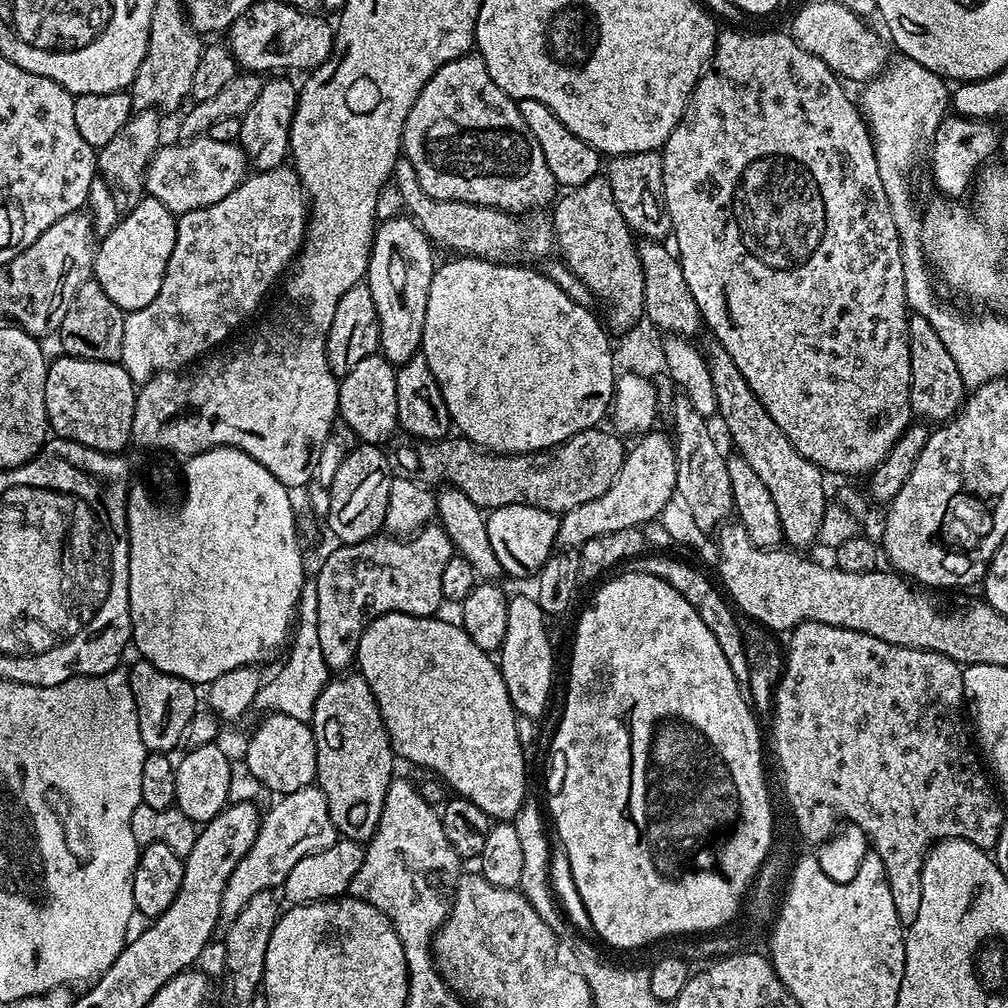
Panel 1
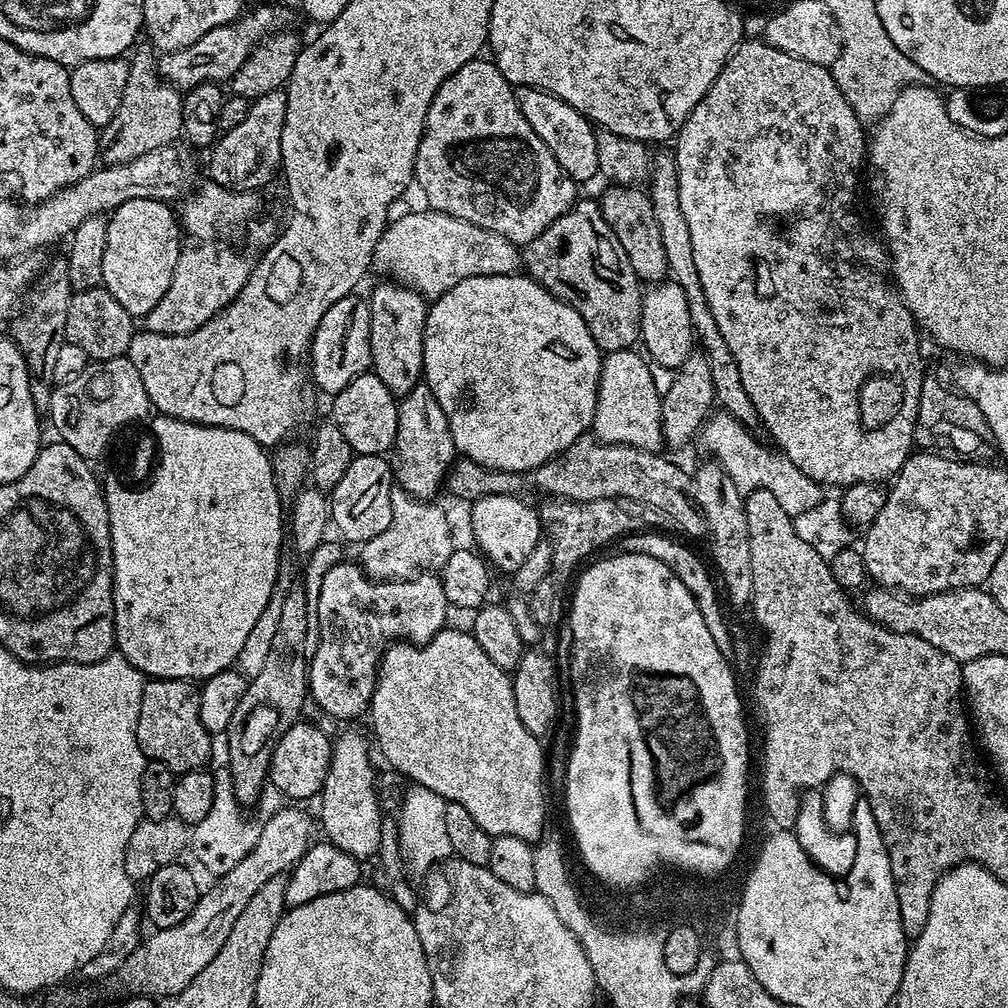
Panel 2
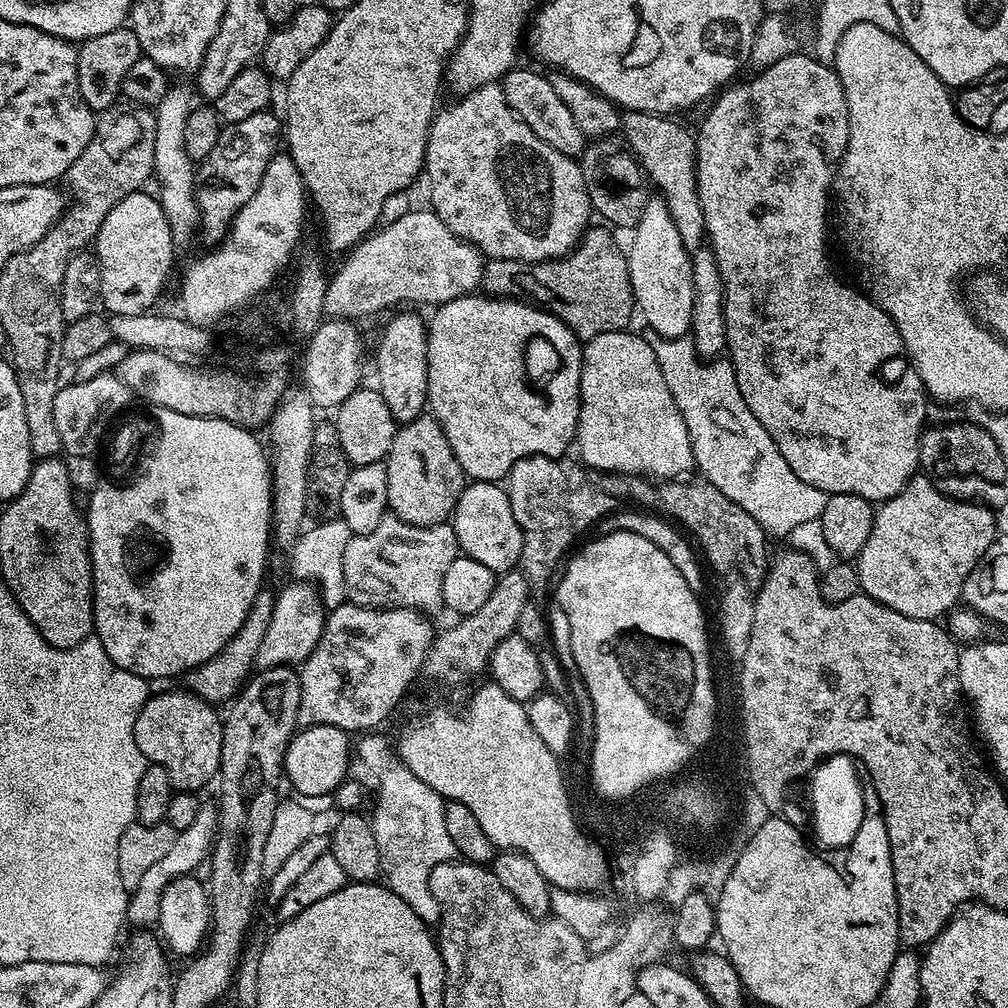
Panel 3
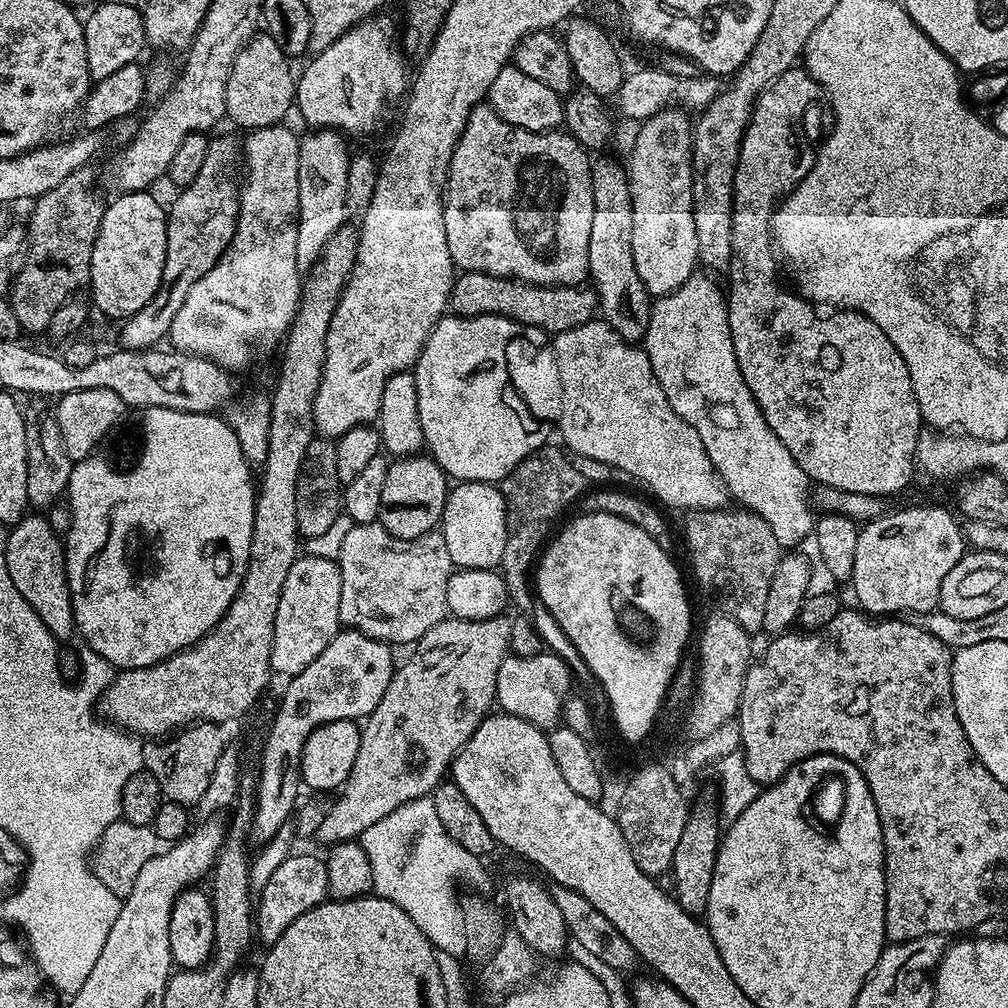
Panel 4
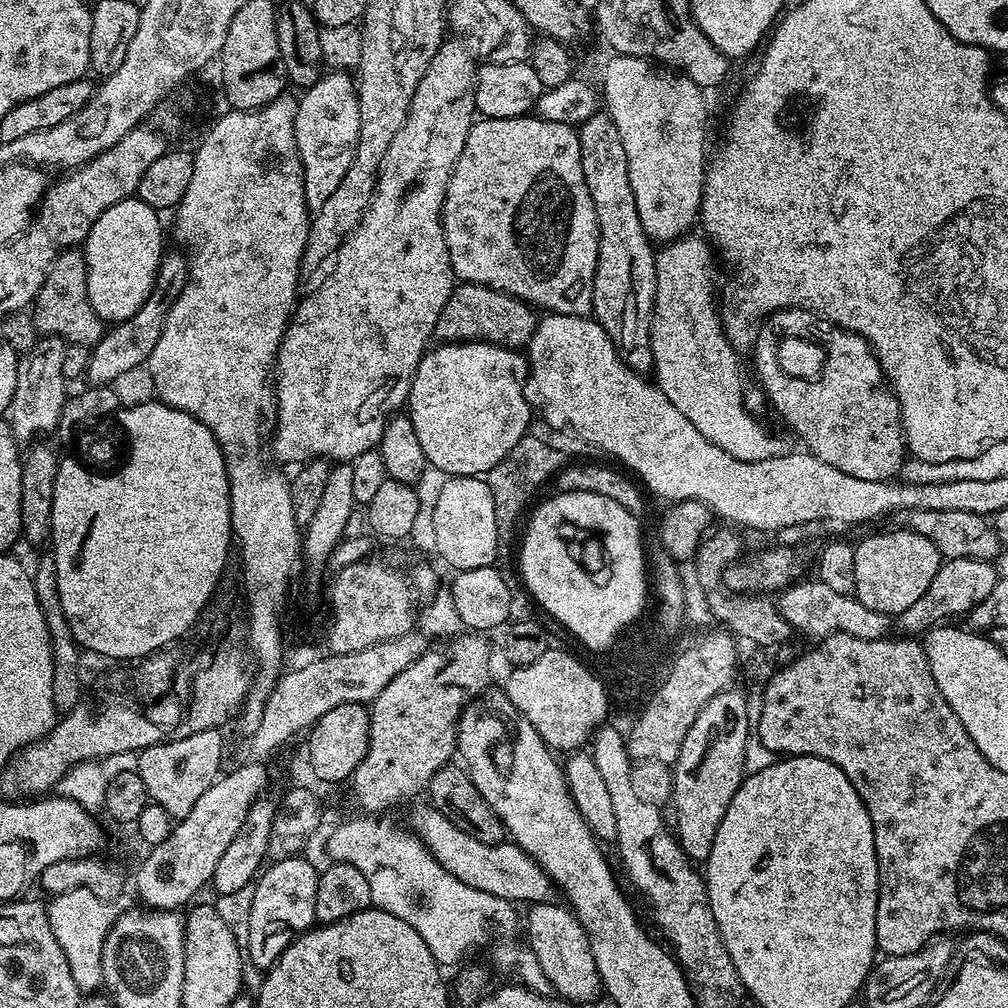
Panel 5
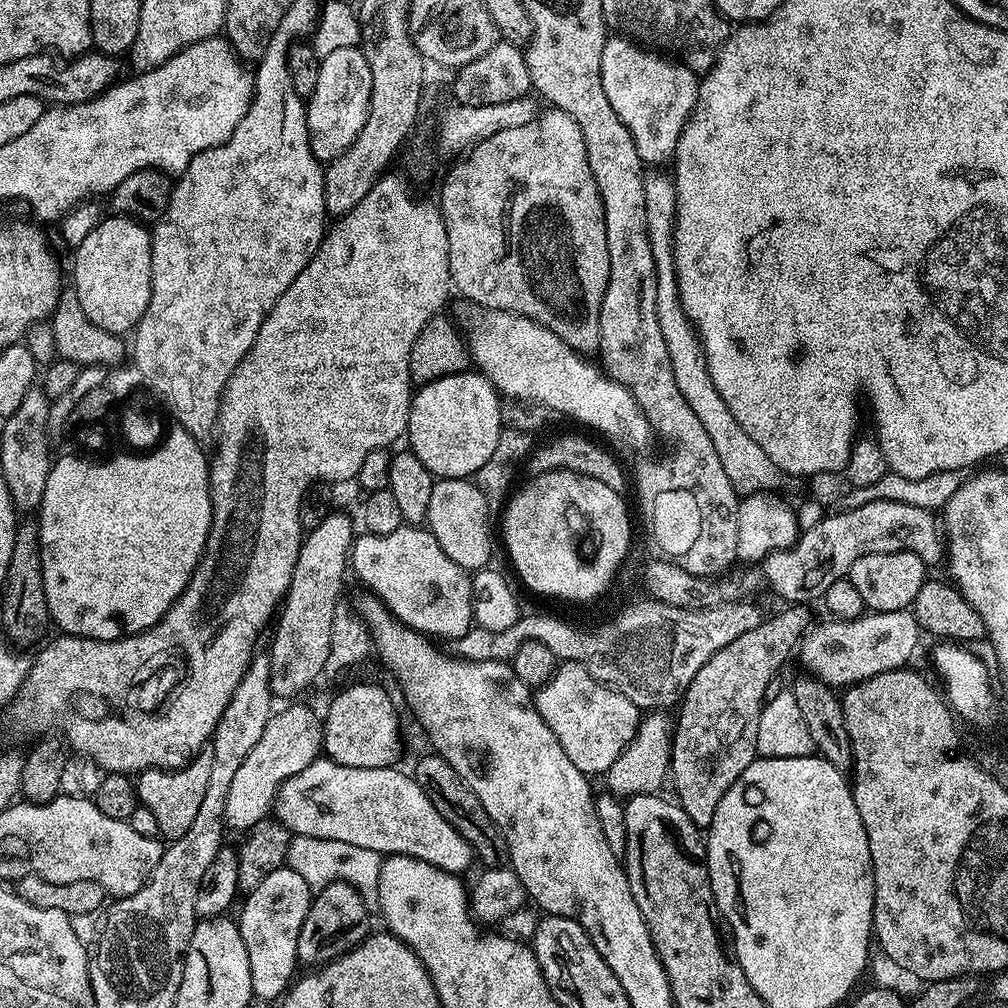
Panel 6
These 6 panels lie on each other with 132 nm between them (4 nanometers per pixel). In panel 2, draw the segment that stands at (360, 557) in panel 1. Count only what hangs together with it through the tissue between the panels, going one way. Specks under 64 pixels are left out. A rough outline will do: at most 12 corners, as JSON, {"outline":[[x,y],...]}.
{"outline":[[326,572],[308,690],[336,720],[369,711],[385,647],[449,623],[439,575]]}

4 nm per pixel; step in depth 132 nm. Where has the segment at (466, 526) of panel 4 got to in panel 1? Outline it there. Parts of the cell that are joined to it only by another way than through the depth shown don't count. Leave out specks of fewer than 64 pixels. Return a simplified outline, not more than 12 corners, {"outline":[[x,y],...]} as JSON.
{"outline":[[525,504],[486,516],[510,577],[539,573],[557,547],[557,513]]}

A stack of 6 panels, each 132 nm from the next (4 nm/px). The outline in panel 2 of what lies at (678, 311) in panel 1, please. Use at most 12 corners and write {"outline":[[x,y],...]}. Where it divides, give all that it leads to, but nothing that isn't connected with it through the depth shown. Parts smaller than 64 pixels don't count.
{"outline":[[640,186],[598,196],[641,282],[668,276],[654,206]]}

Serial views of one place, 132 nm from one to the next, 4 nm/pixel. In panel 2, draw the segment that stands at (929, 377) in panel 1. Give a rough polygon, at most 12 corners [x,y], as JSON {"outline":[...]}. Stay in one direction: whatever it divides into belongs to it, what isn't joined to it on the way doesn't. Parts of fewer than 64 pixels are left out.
{"outline":[[932,378],[918,398],[915,443],[949,440],[991,461],[982,410]]}

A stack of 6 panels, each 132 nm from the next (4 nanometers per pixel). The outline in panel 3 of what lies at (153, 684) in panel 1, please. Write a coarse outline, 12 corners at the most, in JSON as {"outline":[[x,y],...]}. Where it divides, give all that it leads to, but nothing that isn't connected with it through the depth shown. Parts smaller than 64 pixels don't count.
{"outline":[[193,692],[149,695],[134,722],[177,792],[217,779],[221,713]]}

